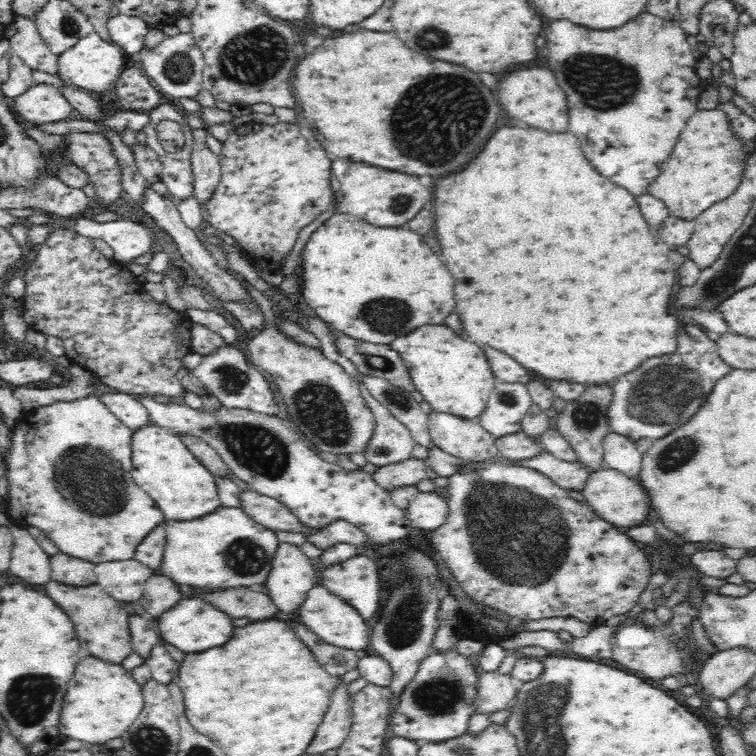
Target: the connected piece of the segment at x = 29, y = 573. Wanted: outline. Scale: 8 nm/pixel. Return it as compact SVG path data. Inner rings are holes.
M11 524L8 528L13 536L10 562L12 574L16 574L32 584L50 582L50 556L36 544L36 540L26 528L17 524Z

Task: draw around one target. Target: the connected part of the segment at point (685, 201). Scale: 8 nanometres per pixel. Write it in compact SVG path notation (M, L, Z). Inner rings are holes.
M698 109L688 117L682 130L680 142L672 160L663 165L664 172L660 180L654 180L648 192L662 200L669 216L694 221L700 214L711 208L716 202L726 200L744 180L748 152L744 138L734 132L728 124L731 120L724 109Z

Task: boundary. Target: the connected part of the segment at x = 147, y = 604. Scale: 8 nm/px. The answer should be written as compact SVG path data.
M154 576L152 580L148 580L146 590L140 598L140 604L144 606L144 610L150 616L158 618L158 616L162 616L162 612L170 610L180 600L180 596L182 594L179 589L176 590L172 580L164 578L164 576Z

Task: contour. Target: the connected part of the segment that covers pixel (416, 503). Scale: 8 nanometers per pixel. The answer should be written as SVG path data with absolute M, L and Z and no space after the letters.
M420 492L405 508L406 518L412 528L436 530L447 519L447 504L440 495Z

